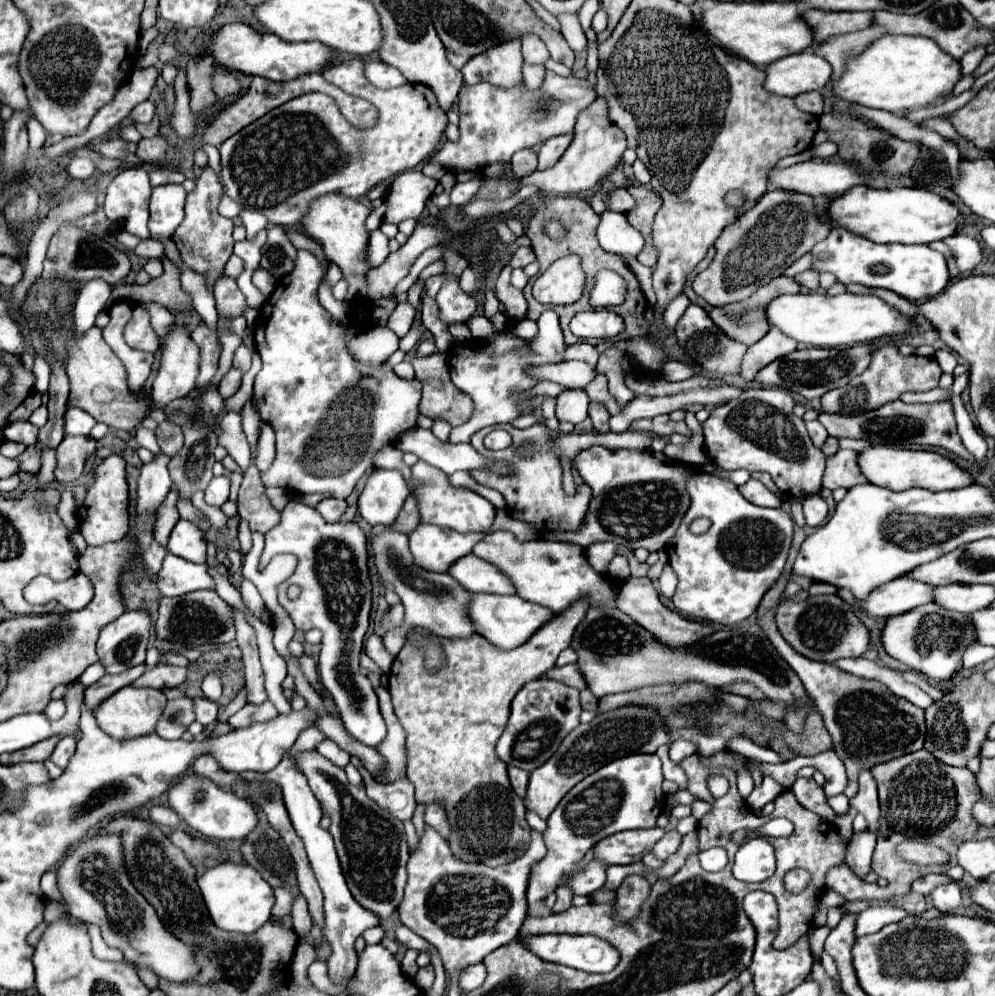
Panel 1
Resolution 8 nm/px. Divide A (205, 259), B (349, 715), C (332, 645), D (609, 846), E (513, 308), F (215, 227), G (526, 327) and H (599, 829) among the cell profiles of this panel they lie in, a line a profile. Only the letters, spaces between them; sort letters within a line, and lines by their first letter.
A F
B C
D
E
G
H

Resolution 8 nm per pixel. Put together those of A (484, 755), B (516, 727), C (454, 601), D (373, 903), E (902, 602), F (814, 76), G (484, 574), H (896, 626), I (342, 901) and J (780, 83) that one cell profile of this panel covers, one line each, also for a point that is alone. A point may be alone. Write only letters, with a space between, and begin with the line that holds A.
A
B
C
D
E
F J
G
H
I

